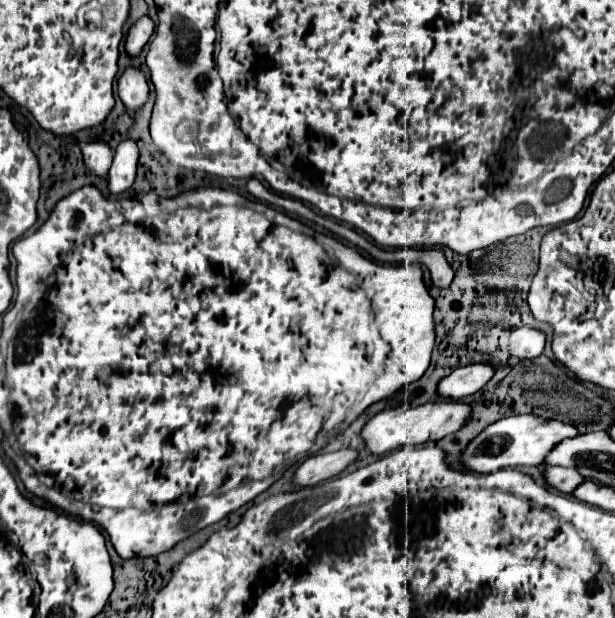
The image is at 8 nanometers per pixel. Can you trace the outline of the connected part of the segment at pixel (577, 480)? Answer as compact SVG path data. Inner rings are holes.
M540 465L542 467L542 477L544 481L558 489L560 493L572 493L576 489L576 485L580 485L584 481L584 477L576 471L576 469L566 469L566 467L556 467L556 465Z

